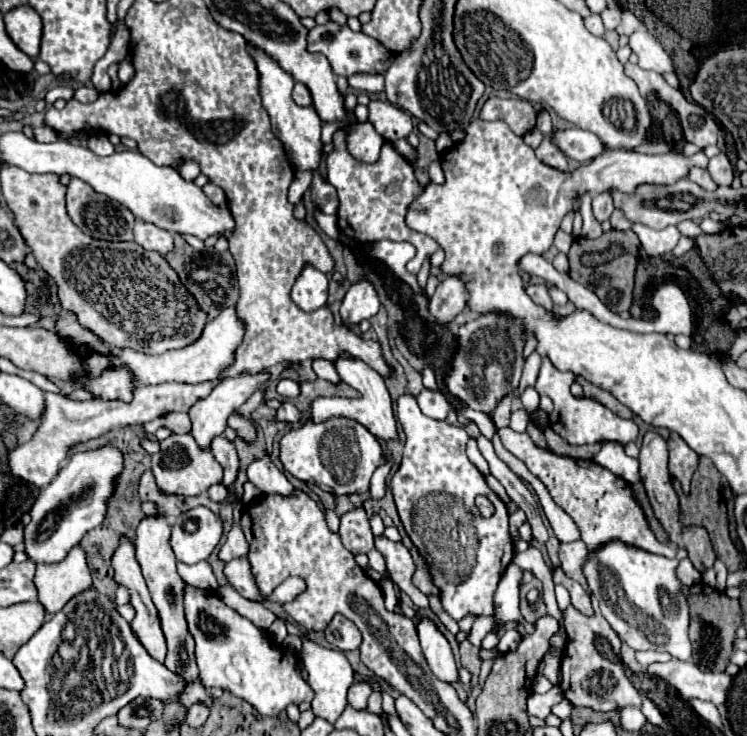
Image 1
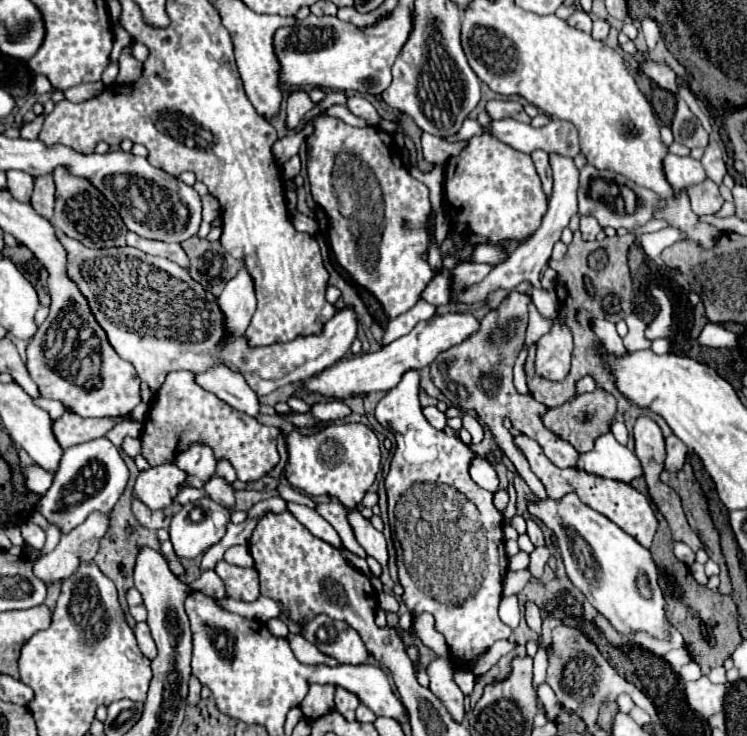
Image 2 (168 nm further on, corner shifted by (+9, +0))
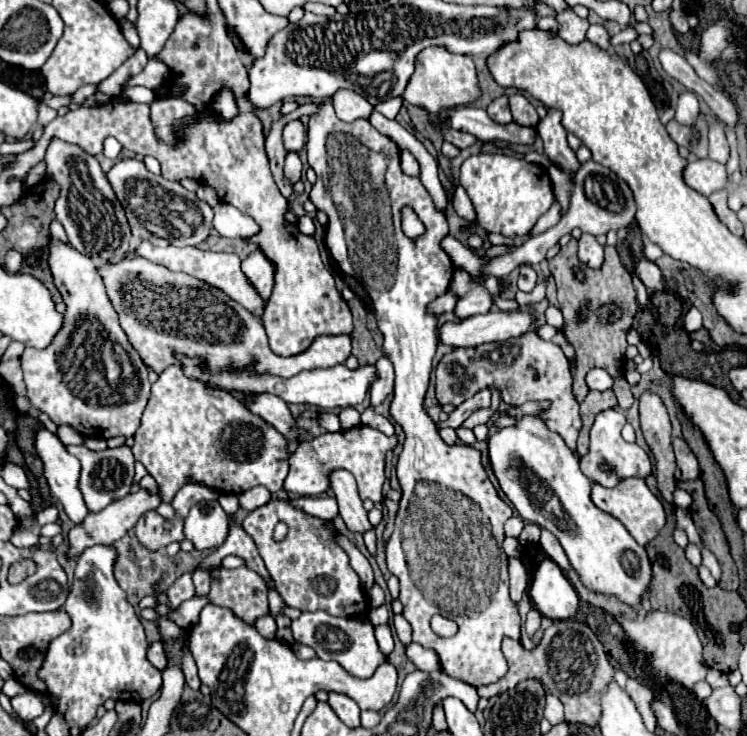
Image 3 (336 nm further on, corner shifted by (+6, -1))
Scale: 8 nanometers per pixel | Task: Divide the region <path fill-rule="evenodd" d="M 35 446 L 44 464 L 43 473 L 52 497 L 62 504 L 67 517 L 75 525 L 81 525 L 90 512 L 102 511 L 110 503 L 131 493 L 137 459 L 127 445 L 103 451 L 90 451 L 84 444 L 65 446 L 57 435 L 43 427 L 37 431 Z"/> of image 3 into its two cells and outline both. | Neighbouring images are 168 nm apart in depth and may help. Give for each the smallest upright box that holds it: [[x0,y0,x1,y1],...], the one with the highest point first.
[[35,428,91,525],[67,444,137,513]]

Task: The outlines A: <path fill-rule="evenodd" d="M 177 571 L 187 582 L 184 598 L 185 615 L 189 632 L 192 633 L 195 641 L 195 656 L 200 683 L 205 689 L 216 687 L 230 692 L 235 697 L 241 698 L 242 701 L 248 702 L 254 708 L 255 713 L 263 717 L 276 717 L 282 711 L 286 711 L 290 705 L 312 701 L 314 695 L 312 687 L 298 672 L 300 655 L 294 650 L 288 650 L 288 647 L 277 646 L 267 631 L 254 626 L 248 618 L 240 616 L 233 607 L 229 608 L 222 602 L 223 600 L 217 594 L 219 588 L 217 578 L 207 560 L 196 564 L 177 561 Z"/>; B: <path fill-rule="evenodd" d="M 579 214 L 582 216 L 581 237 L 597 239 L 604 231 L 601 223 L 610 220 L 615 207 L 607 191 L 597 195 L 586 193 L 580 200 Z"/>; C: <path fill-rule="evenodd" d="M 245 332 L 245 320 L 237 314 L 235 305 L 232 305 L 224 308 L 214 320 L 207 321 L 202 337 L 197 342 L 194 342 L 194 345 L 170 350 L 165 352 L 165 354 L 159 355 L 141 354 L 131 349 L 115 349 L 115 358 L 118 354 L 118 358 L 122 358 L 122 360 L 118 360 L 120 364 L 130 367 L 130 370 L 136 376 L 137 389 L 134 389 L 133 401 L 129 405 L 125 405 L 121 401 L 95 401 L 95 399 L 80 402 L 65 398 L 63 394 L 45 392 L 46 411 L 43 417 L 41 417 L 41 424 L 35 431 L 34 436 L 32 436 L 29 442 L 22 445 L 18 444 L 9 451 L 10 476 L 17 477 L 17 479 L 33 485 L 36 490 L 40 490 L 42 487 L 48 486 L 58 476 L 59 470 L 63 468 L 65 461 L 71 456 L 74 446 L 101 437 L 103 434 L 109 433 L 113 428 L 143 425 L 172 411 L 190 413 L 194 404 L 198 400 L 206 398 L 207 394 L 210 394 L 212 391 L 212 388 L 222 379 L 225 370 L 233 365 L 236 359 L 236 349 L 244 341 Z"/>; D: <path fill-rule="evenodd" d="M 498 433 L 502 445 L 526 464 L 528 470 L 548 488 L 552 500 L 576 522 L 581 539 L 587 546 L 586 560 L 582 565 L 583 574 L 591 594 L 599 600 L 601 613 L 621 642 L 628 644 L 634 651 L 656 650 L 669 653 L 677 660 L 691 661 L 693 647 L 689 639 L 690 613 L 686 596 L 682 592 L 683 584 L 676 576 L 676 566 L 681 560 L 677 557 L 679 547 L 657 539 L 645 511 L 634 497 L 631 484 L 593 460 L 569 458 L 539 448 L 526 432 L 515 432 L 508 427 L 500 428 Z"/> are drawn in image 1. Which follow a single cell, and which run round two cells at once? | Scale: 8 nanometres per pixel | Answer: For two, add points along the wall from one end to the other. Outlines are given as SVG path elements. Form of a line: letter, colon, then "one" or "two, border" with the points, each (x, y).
A: two, border (187, 585), (202, 588), (216, 591)
B: two, border (592, 196), (590, 203), (591, 211), (600, 223)
C: two, border (218, 381), (201, 381), (199, 383), (165, 381), (156, 384), (139, 385), (137, 387)
D: two, border (587, 549), (593, 549), (611, 538), (620, 538), (653, 553), (677, 557)

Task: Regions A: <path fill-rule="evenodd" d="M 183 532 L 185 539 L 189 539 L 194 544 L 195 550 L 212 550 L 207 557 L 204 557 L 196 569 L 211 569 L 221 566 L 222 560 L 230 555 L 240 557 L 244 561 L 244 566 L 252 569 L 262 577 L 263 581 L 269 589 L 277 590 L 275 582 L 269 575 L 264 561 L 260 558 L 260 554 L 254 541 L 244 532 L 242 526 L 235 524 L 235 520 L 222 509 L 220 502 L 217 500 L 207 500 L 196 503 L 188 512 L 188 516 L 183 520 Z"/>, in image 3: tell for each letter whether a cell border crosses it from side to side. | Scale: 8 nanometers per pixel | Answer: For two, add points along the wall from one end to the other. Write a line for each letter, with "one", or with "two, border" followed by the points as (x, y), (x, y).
A: two, border (231, 518), (228, 521), (227, 536), (214, 549)

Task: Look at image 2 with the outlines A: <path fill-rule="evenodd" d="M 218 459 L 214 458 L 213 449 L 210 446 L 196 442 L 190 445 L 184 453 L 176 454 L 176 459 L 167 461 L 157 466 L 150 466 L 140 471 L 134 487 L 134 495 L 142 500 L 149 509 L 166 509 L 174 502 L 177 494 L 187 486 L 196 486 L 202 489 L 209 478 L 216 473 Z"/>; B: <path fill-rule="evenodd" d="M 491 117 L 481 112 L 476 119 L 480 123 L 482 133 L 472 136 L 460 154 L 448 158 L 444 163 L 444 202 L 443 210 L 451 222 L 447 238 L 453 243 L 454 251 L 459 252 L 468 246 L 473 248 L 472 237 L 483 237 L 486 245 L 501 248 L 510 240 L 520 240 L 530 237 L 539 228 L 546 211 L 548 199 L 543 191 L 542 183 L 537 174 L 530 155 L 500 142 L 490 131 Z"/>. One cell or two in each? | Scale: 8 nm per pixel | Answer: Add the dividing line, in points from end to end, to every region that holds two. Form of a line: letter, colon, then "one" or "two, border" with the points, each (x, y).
A: two, border (176, 459), (176, 463), (185, 473), (184, 486)
B: one

